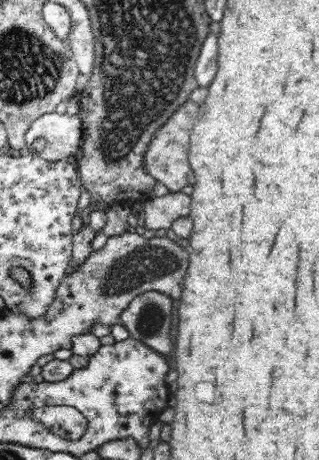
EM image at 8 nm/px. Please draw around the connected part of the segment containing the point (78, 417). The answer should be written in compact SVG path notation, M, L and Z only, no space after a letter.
M71 406L34 408L32 417L50 432L68 440L78 440L87 430L87 418Z

